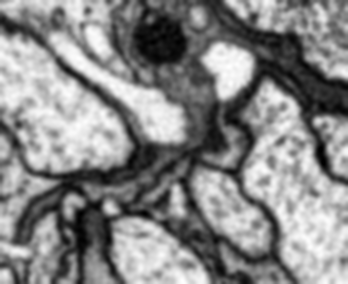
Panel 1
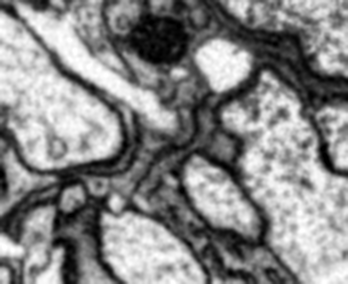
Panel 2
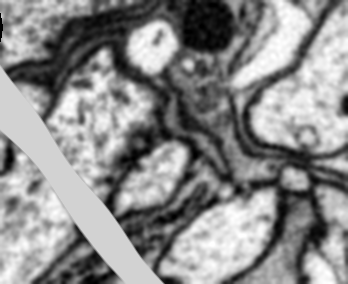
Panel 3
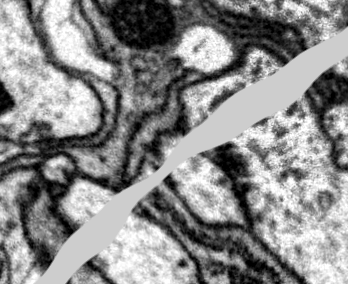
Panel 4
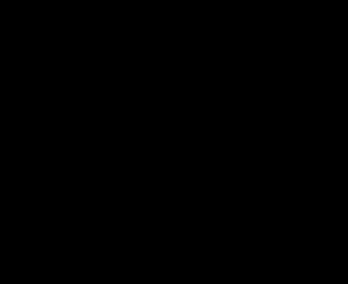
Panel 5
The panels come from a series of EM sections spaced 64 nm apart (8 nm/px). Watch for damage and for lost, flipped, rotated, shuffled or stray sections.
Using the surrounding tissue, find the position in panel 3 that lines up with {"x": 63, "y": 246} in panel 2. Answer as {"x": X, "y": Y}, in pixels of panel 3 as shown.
{"x": 302, "y": 234}

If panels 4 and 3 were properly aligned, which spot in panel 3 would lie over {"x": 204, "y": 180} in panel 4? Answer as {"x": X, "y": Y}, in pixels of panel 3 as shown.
{"x": 160, "y": 166}

